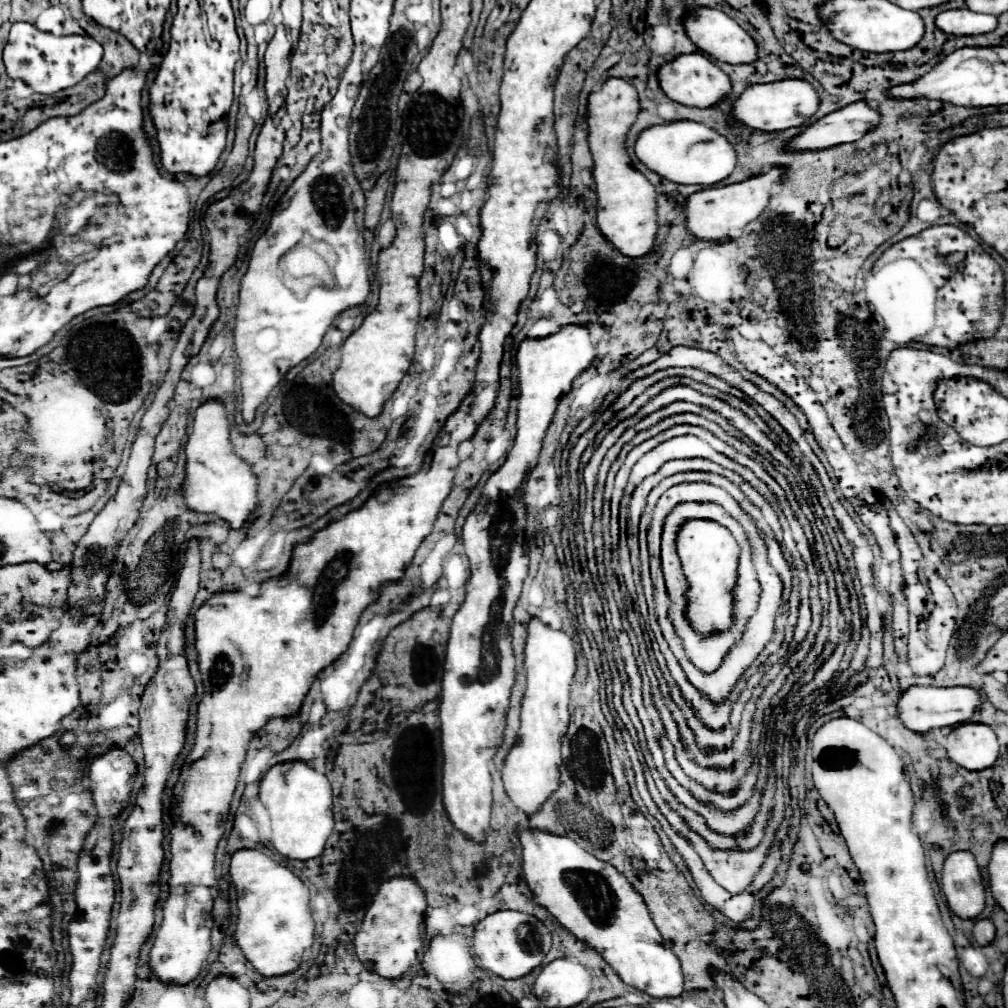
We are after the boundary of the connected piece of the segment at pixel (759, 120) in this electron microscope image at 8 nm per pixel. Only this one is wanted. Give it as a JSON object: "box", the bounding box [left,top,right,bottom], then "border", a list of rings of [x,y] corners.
{"box":[732,79,820,131],"border":[[[782,79],[776,83],[766,83],[766,85],[752,85],[748,87],[738,101],[734,101],[732,115],[752,127],[752,129],[762,129],[762,131],[784,131],[790,127],[800,127],[804,125],[820,107],[820,95],[808,83],[806,79]]]}

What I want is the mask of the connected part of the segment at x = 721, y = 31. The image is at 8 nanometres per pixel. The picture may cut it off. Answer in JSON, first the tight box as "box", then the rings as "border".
{"box":[684,9,758,65],"border":[[[696,9],[686,17],[684,27],[692,43],[696,43],[704,53],[708,53],[718,61],[724,61],[730,65],[742,65],[758,59],[758,47],[754,39],[748,35],[748,31],[744,31],[732,17],[728,17],[718,9]]]}

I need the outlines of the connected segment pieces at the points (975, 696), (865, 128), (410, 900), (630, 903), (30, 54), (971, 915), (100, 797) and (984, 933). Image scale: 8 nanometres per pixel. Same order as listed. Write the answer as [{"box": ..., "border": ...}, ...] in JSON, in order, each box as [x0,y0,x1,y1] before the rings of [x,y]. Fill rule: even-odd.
[{"box":[898,687,982,733],"border":[[[912,687],[912,689],[904,691],[898,701],[902,723],[916,733],[926,733],[932,727],[966,723],[980,705],[982,705],[982,695],[978,689],[972,689],[972,687],[948,687],[948,689]]]},{"box":[788,101,878,149],"border":[[[856,101],[808,125],[788,149],[826,149],[840,143],[852,143],[878,127],[878,123],[878,109],[868,101]]]},{"box":[354,877,426,979],"border":[[[410,877],[384,881],[354,937],[358,959],[368,965],[372,973],[384,979],[402,979],[404,973],[418,961],[418,949],[422,947],[424,937],[424,911],[426,897],[416,881]]]},{"box":[516,829,684,999],"border":[[[520,829],[516,835],[522,845],[522,855],[524,855],[522,871],[524,871],[530,891],[534,893],[536,903],[546,907],[580,941],[586,941],[588,945],[592,945],[592,949],[596,949],[602,955],[602,959],[618,973],[618,977],[626,985],[632,985],[640,991],[644,991],[646,995],[660,997],[660,999],[682,995],[684,977],[682,977],[680,961],[664,945],[662,935],[658,933],[658,929],[644,905],[644,899],[640,897],[640,893],[636,893],[632,889],[632,885],[628,885],[628,881],[622,873],[618,873],[612,865],[608,865],[608,863],[596,859],[594,855],[590,855],[588,851],[584,851],[570,837],[554,835],[554,833],[540,831],[540,829]]]},{"box":[4,23,103,95],"border":[[[14,23],[10,27],[10,39],[4,49],[6,71],[10,77],[20,77],[36,93],[52,95],[82,81],[86,75],[98,69],[103,47],[88,35],[50,35],[36,29],[30,23]],[[76,45],[76,53],[74,53]]]},{"box":[942,851,986,919],"border":[[[956,851],[948,855],[942,869],[942,891],[950,911],[960,919],[976,919],[982,913],[986,891],[972,853]]]},{"box":[90,747,134,815],"border":[[[116,747],[90,763],[94,777],[92,795],[100,815],[114,815],[116,809],[126,807],[128,789],[132,789],[134,783],[134,765],[134,759]]]},{"box":[972,919,996,947],"border":[[[980,919],[980,921],[976,921],[976,925],[974,925],[974,929],[972,929],[974,941],[976,941],[978,945],[982,945],[982,947],[988,945],[988,943],[992,943],[994,933],[996,933],[996,929],[994,929],[994,923],[992,923],[990,919]]]}]

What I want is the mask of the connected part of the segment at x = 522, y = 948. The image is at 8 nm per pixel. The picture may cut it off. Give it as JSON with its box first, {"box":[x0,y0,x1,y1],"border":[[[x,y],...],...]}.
{"box":[474,911,552,979],"border":[[[496,911],[476,925],[474,953],[480,965],[502,979],[518,979],[538,967],[552,947],[552,935],[534,915],[520,911]]]}

